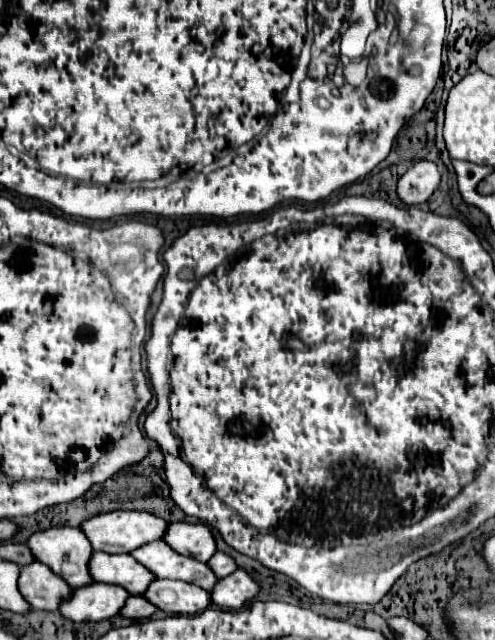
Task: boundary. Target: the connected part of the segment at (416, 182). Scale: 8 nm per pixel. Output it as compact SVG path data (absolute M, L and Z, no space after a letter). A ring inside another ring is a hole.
M417 161L397 181L397 195L405 205L425 203L441 181L441 173L431 161Z

